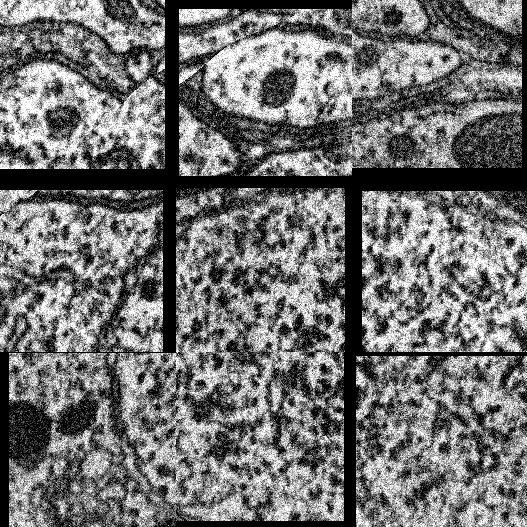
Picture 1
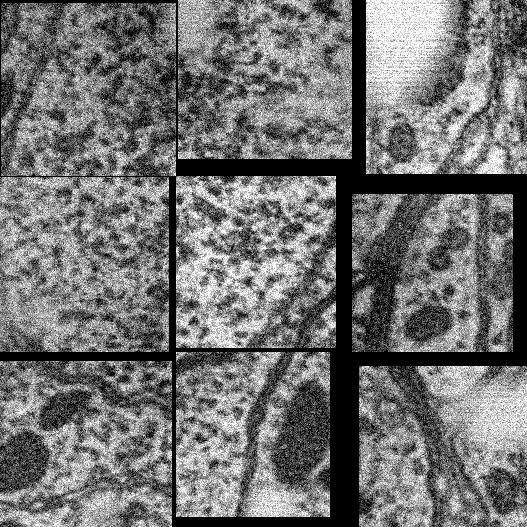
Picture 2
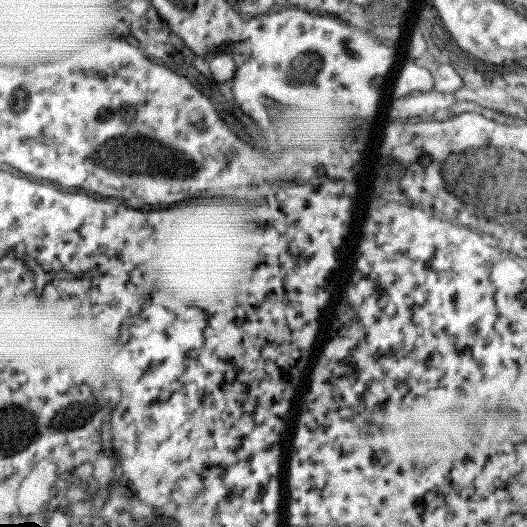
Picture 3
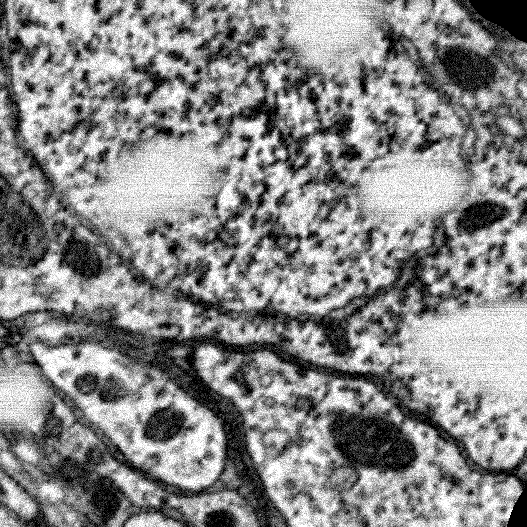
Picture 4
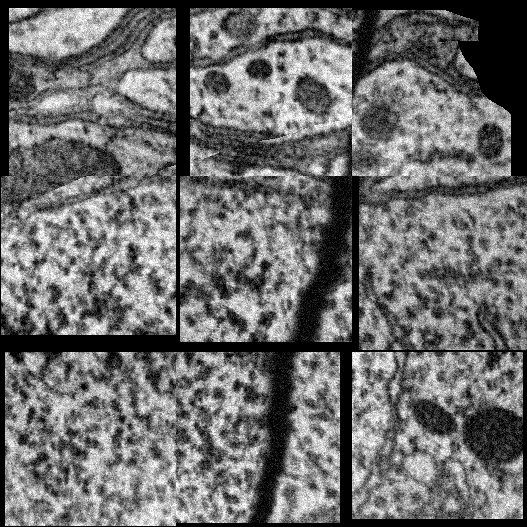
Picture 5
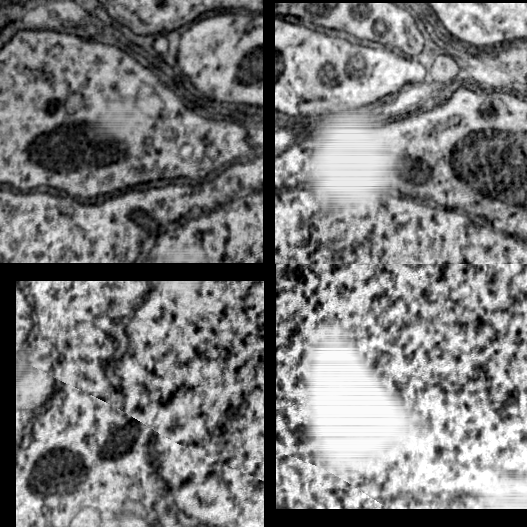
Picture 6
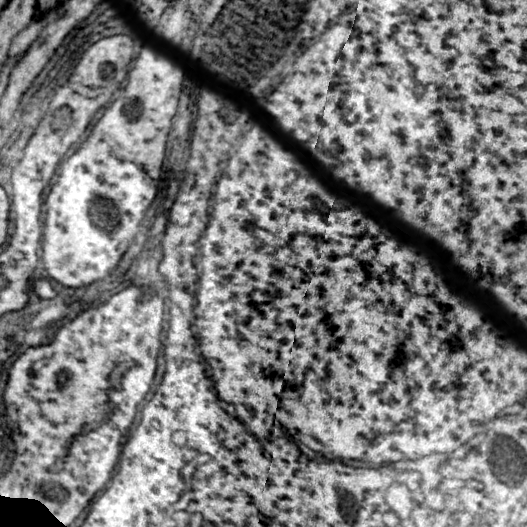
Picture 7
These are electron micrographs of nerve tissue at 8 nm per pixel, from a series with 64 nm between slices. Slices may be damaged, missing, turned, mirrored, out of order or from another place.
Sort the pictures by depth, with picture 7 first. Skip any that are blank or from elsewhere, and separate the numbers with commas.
7, 1, 5, 3, 2, 6, 4

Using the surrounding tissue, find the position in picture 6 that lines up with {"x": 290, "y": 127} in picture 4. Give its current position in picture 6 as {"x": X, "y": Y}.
{"x": 300, "y": 367}

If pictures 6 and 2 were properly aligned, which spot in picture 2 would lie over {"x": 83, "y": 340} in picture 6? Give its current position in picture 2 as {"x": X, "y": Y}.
{"x": 144, "y": 426}

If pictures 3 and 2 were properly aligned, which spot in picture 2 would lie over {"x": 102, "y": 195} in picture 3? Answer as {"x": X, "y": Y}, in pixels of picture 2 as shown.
{"x": 255, "y": 448}

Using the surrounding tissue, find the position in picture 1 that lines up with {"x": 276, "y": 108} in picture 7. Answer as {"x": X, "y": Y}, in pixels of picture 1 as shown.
{"x": 481, "y": 228}

